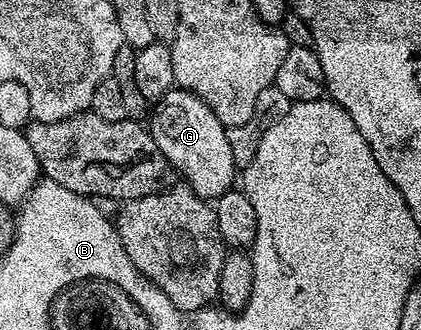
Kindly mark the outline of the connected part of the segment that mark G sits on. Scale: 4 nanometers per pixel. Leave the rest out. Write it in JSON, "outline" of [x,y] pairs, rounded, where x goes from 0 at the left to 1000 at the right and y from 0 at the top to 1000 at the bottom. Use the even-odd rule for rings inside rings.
{"outline":[[[409,264],[380,306],[366,309],[356,355],[363,433],[382,445],[382,470],[392,470],[399,503],[435,533],[428,539],[470,597],[523,597],[561,558],[563,503],[544,448],[539,382],[506,348],[506,336],[496,336],[496,324],[487,324],[487,312],[477,312],[477,300],[468,300],[468,288]]]}

